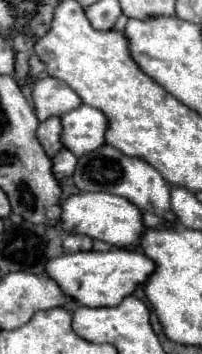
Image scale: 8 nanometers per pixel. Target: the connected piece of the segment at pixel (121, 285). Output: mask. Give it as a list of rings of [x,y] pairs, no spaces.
[[[112,248],[108,252],[74,252],[62,254],[54,260],[48,260],[46,272],[56,284],[64,290],[64,294],[72,296],[82,306],[118,306],[126,296],[132,296],[134,290],[154,274],[154,262],[146,258],[140,250],[122,250]]]

